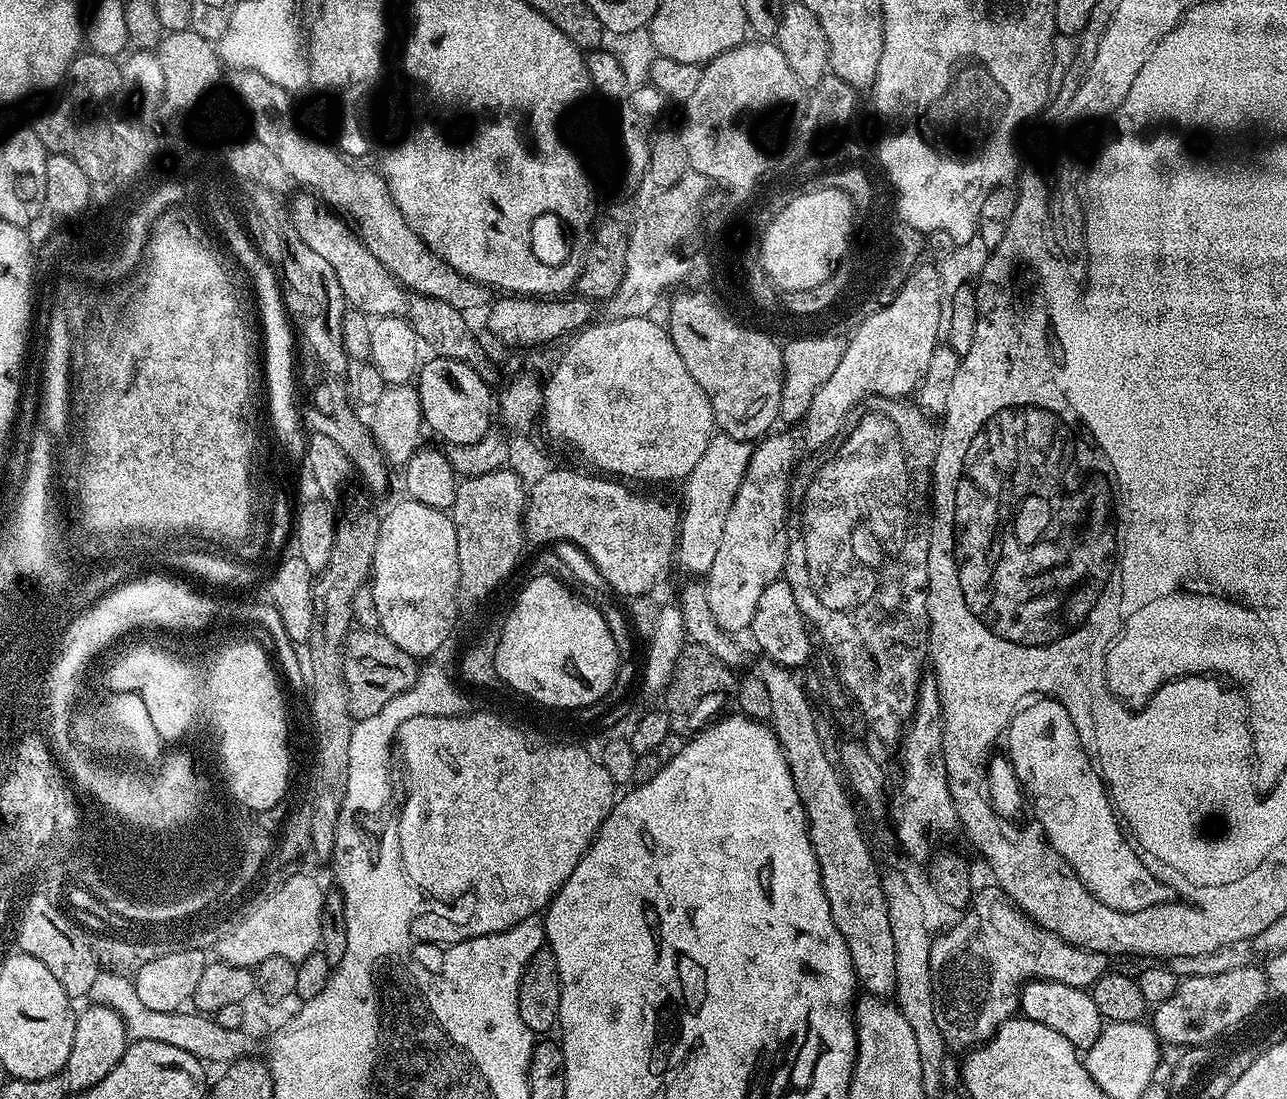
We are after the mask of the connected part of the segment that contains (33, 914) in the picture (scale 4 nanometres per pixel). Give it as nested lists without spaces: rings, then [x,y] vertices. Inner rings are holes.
[[[35,896],[31,903],[27,903],[20,943],[27,948],[30,958],[38,958],[38,962],[42,962],[42,966],[54,974],[58,986],[62,986],[68,997],[84,998],[88,996],[90,986],[94,986],[94,978],[98,978],[102,969],[93,950],[90,950],[89,933],[75,919],[71,920],[58,904],[55,899],[43,899],[41,896]]]

